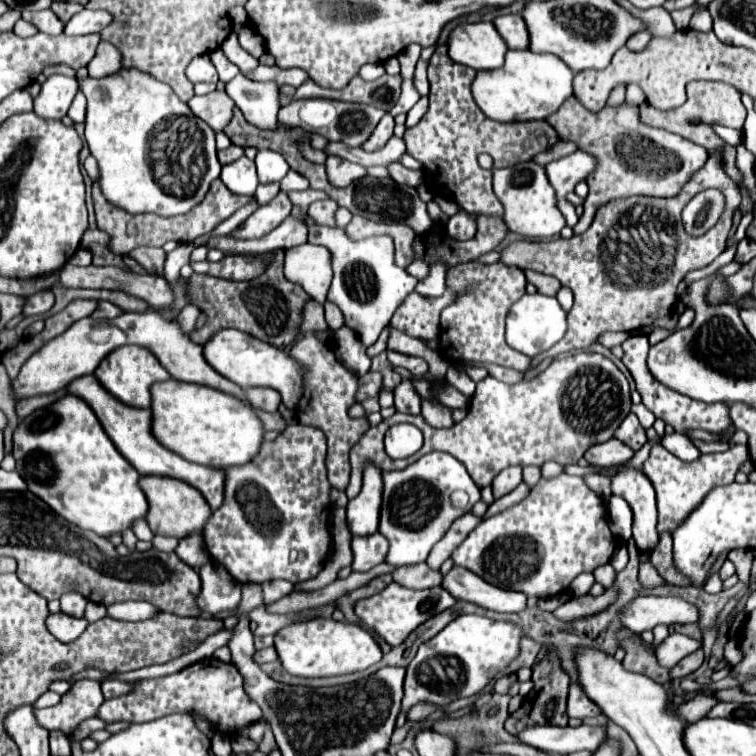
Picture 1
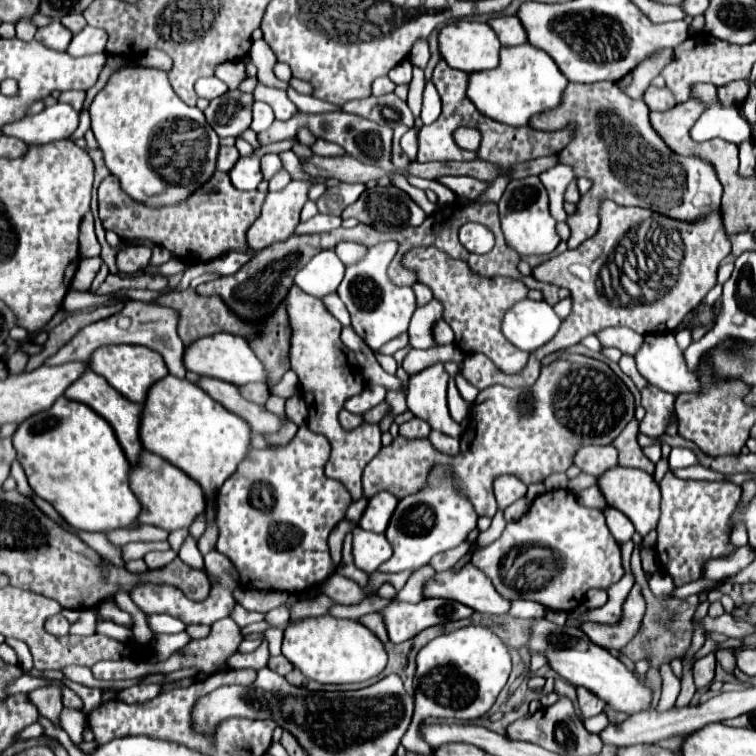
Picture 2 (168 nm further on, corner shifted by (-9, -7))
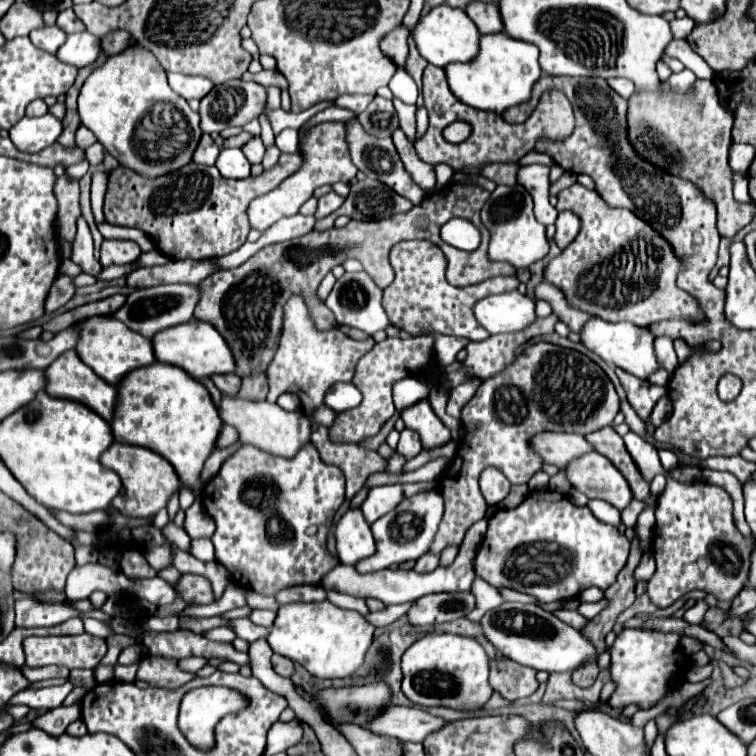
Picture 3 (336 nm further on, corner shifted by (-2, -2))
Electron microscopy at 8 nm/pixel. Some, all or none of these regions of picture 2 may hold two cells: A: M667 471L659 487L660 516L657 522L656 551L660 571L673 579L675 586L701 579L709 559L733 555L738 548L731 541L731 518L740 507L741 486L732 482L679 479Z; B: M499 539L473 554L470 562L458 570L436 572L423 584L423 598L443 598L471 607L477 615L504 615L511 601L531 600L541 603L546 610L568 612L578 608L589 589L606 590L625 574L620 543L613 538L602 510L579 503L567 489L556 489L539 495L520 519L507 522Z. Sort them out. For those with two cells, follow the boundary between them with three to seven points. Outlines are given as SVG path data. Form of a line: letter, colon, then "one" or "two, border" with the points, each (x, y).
A: one
B: two, border (470, 562), (477, 566), (492, 582), (494, 588), (510, 602)

